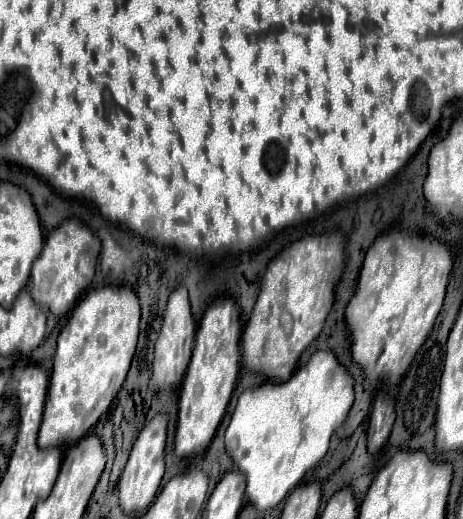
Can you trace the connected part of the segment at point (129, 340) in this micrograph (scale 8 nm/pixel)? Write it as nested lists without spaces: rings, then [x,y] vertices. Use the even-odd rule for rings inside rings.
[[[108,285],[102,289],[92,289],[76,305],[76,309],[70,315],[70,321],[58,335],[58,349],[54,355],[46,411],[44,411],[44,419],[42,419],[40,435],[38,435],[40,449],[64,447],[64,445],[78,443],[84,435],[88,435],[92,431],[92,427],[100,421],[100,417],[110,413],[112,401],[128,375],[128,369],[130,369],[130,363],[132,363],[132,357],[136,351],[138,331],[140,331],[138,323],[140,323],[140,305],[138,305],[136,293],[130,287]]]

